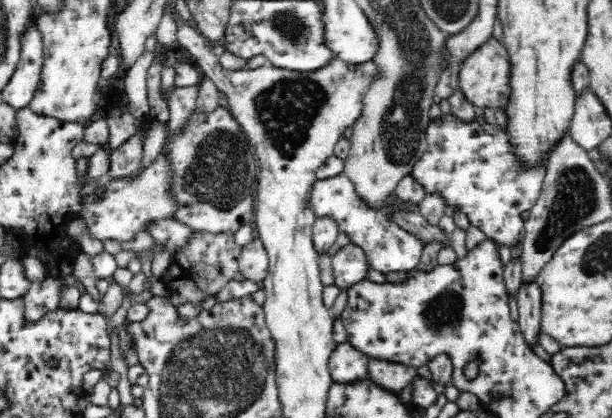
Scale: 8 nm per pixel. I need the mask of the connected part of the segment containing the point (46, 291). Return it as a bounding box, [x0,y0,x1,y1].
[23,273,76,322]

